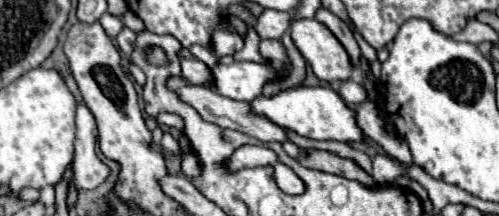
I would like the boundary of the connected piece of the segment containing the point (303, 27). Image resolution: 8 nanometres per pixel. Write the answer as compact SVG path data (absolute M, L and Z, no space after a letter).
M314 18L292 20L290 36L320 80L334 82L350 78L352 74L350 58L342 44L336 40L336 36L324 24L320 24Z

